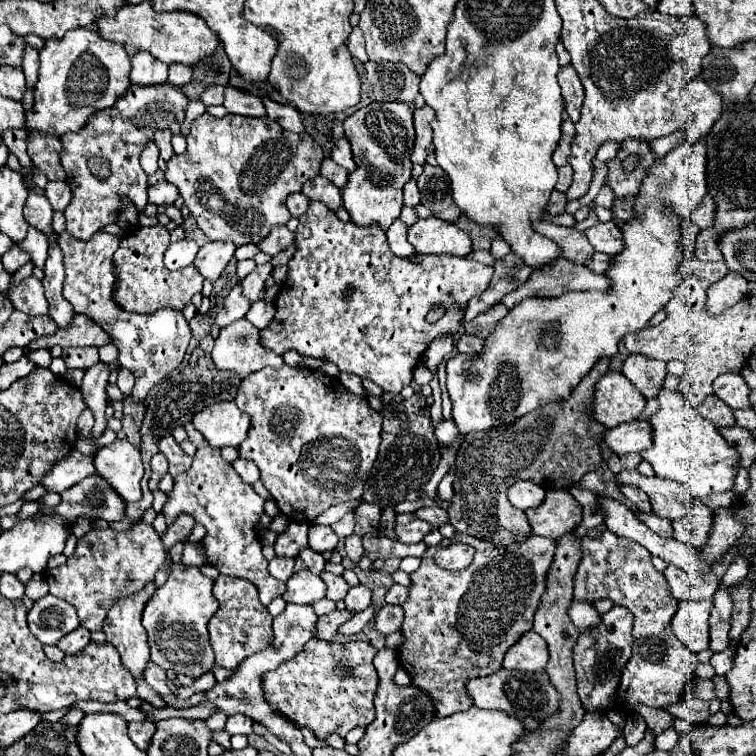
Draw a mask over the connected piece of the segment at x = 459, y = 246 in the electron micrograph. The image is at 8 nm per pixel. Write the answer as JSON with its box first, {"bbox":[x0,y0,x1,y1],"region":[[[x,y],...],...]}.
{"bbox":[408,217,472,257],"region":[[[438,217],[416,221],[408,231],[408,241],[416,253],[448,253],[464,257],[472,251],[470,237],[454,223],[446,223]]]}

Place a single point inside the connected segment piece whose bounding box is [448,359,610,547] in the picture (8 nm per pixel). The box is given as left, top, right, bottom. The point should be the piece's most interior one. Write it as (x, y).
(542, 447)

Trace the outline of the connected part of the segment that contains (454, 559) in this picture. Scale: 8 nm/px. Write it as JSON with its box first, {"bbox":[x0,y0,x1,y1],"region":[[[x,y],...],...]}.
{"bbox":[434,543,474,571],"region":[[[450,543],[442,549],[438,549],[438,553],[434,555],[434,561],[442,569],[460,571],[460,569],[466,569],[472,563],[472,557],[474,557],[474,549],[470,545]]]}

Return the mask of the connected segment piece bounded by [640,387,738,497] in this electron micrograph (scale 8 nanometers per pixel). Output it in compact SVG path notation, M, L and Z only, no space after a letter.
M660 389L658 393L660 409L648 419L652 427L652 447L640 451L640 457L648 461L658 477L674 479L690 489L694 497L706 497L712 493L730 491L734 487L738 453L722 441L720 431L712 421L702 419L694 407L688 405L680 391Z

